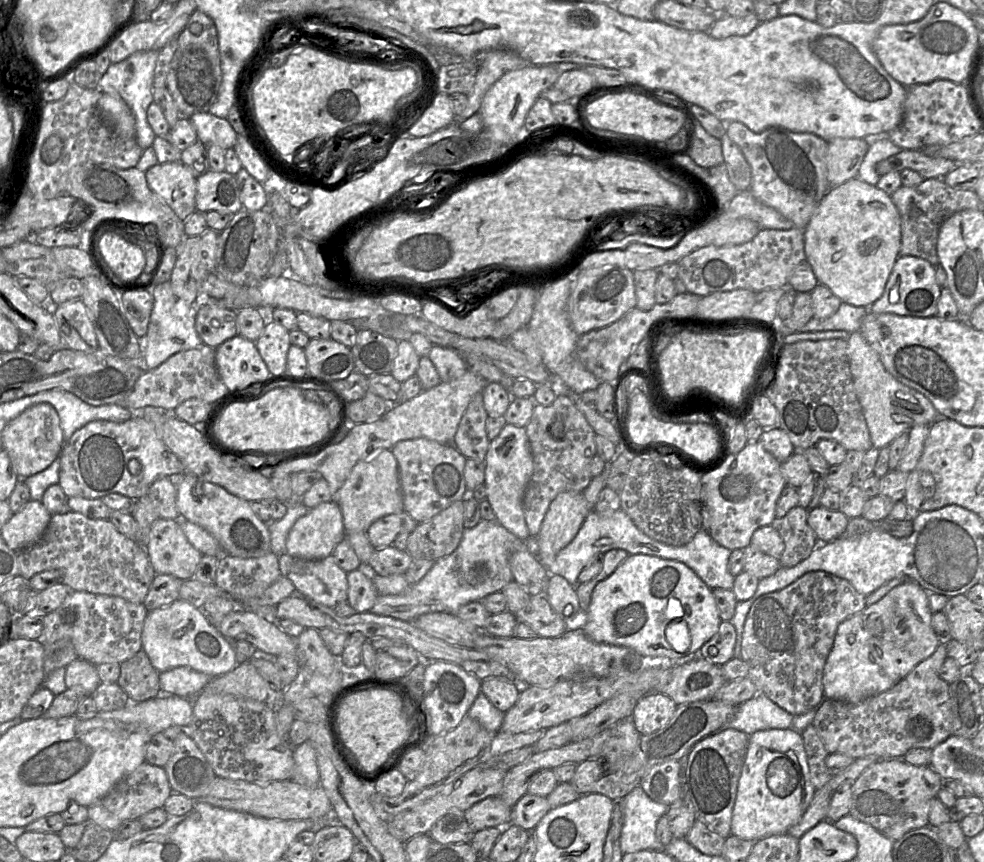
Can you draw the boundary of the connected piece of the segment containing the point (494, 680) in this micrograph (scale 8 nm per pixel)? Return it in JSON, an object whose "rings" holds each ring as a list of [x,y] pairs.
{"rings":[[[490,677],[481,681],[481,692],[503,713],[508,712],[516,704],[522,687],[515,681],[499,677]]]}

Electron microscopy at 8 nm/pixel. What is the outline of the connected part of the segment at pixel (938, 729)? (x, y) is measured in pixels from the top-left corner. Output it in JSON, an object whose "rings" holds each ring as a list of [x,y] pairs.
{"rings":[[[939,644],[935,652],[917,664],[906,677],[894,687],[859,703],[848,703],[824,699],[813,719],[817,734],[821,738],[828,754],[845,754],[853,759],[876,756],[880,759],[900,758],[914,748],[932,750],[944,742],[953,733],[952,702],[949,685],[940,676],[940,669],[947,658],[945,644]]]}

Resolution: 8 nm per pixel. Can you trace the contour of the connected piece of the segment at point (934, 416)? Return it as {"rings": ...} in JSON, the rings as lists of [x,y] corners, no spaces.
{"rings":[[[860,331],[850,333],[847,339],[850,371],[857,398],[869,430],[872,447],[881,449],[898,435],[920,424],[932,424],[940,418],[932,403],[920,392],[903,384],[883,366],[876,351]]]}

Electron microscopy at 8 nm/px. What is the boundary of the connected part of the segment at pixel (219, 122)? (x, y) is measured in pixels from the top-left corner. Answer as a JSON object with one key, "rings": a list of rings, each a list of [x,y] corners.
{"rings":[[[200,112],[189,119],[196,130],[198,140],[204,145],[217,145],[224,150],[234,147],[238,134],[226,118]]]}

